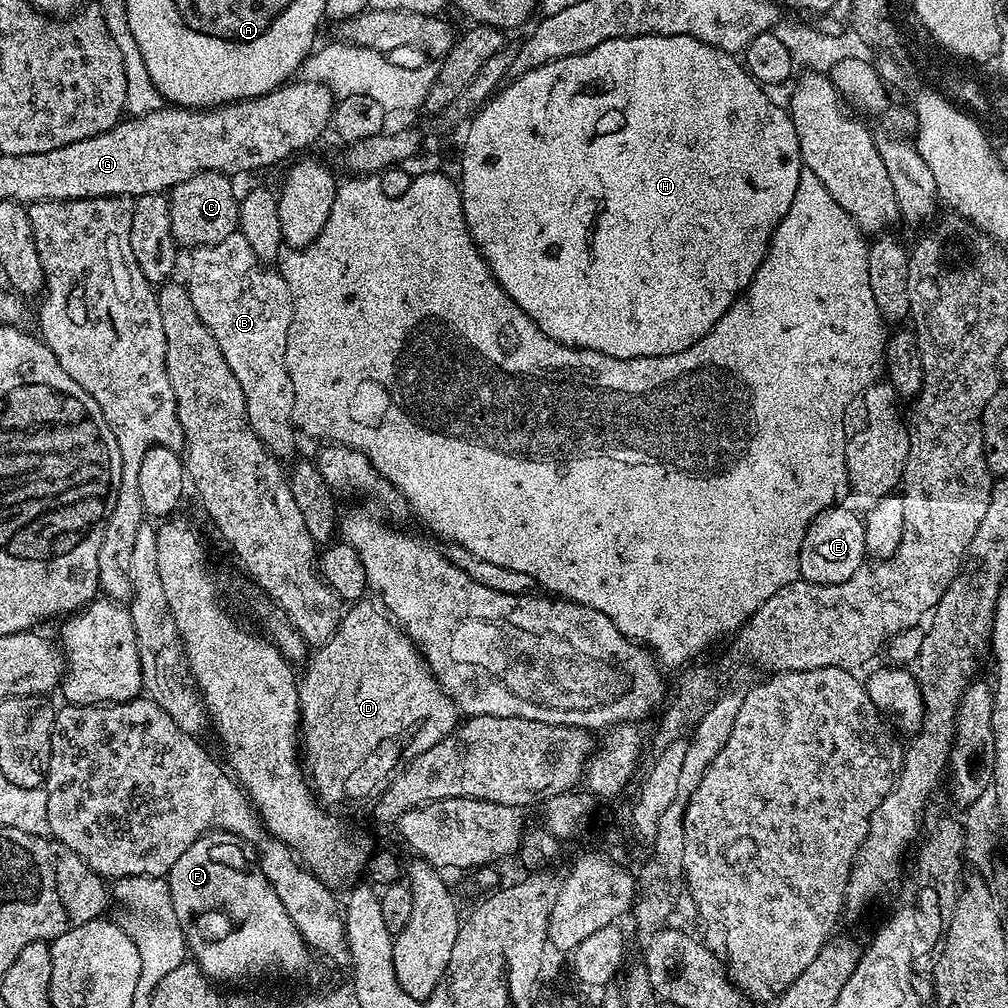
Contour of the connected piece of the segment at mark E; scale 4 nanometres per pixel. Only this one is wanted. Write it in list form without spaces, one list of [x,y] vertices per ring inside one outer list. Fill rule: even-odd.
[[[833,506],[820,512],[810,522],[802,538],[800,574],[812,584],[837,584],[846,582],[860,564],[865,563],[864,522],[845,506]]]

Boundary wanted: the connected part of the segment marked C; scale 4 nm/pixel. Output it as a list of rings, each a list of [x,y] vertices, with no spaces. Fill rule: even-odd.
[[[199,172],[194,178],[186,178],[167,193],[170,206],[170,230],[181,249],[195,250],[222,242],[240,226],[240,200],[232,189],[227,175],[222,172]]]

